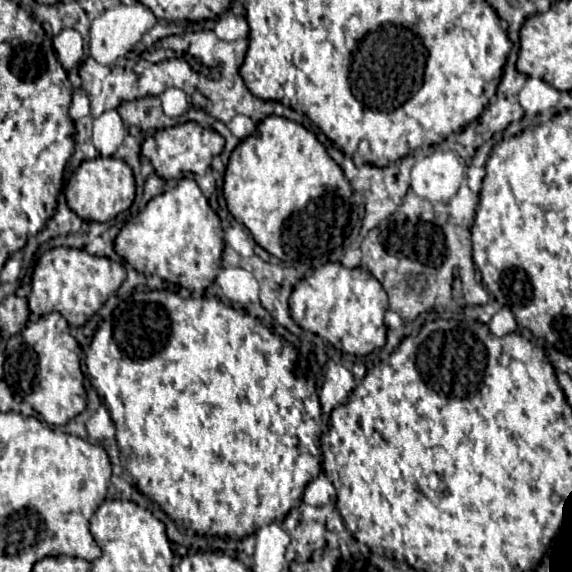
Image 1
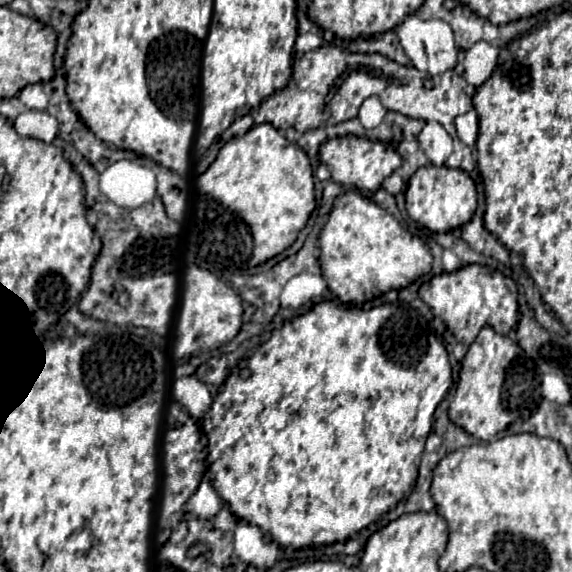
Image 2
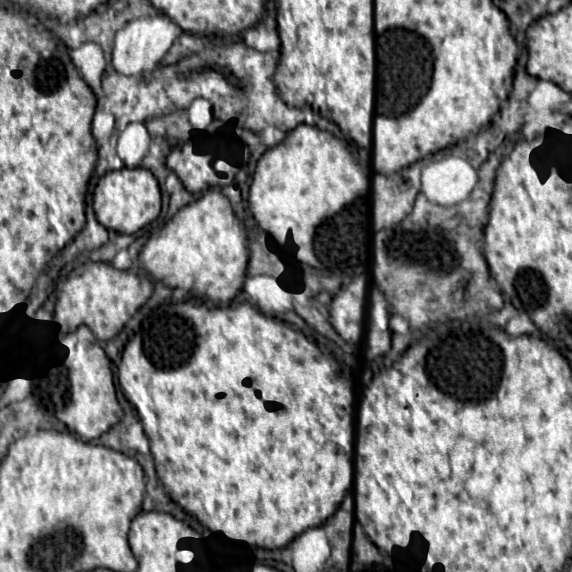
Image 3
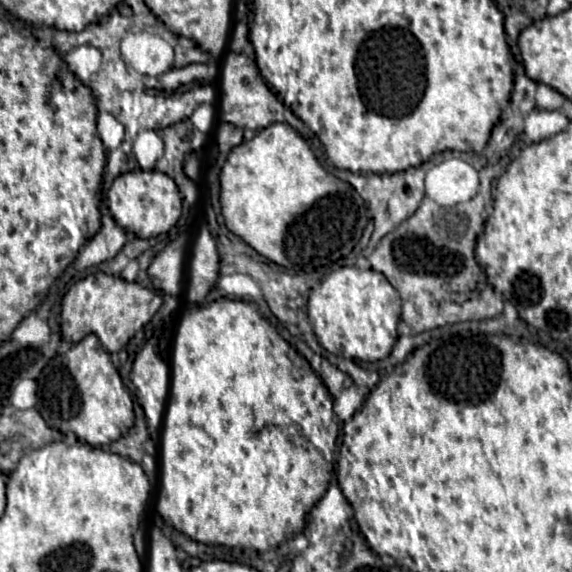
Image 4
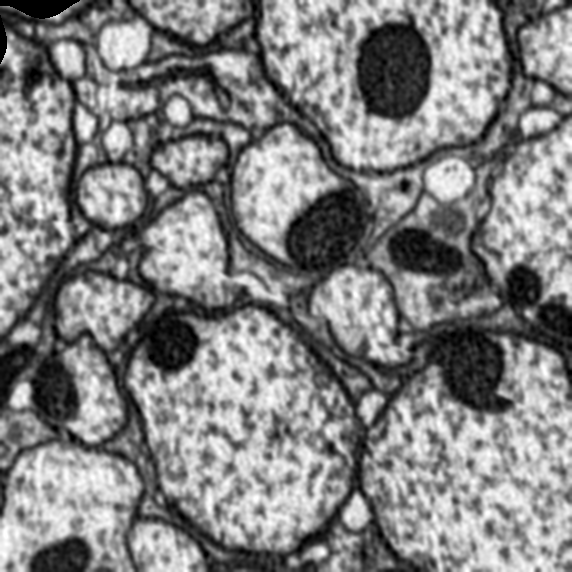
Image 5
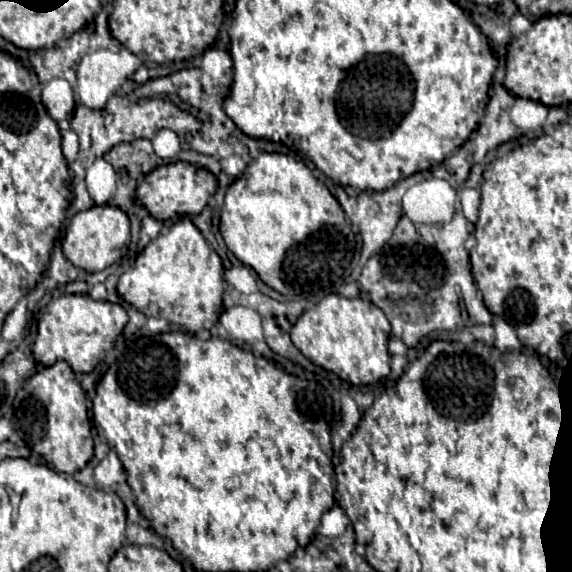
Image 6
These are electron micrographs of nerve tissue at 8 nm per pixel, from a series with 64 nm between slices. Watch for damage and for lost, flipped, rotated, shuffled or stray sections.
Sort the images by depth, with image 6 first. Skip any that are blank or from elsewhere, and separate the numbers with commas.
6, 1, 3, 2, 5, 4

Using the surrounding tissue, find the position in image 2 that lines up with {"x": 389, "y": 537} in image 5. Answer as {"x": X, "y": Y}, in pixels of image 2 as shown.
{"x": 170, "y": 530}

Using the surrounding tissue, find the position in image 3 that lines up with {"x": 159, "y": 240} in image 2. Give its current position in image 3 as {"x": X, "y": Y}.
{"x": 419, "y": 237}

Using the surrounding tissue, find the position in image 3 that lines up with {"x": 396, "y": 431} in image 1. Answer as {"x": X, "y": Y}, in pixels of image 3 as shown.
{"x": 410, "y": 435}

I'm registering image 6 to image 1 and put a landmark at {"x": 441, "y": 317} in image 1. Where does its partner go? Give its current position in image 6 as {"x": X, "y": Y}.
{"x": 445, "y": 342}

